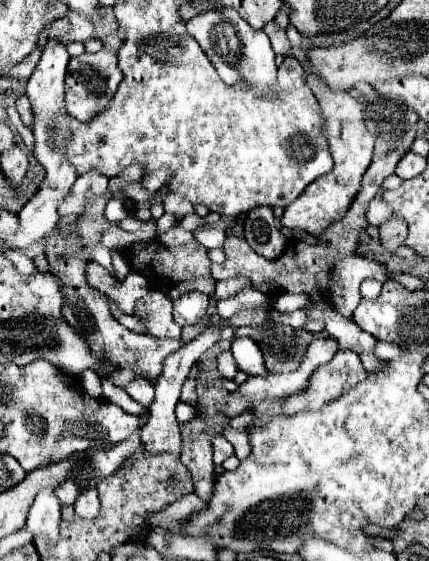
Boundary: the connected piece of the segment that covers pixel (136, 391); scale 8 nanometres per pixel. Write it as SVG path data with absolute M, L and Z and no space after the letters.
M141 383L141 385L125 385L123 387L137 403L141 403L141 405L151 405L151 401L153 401L153 387L149 387L149 383Z

